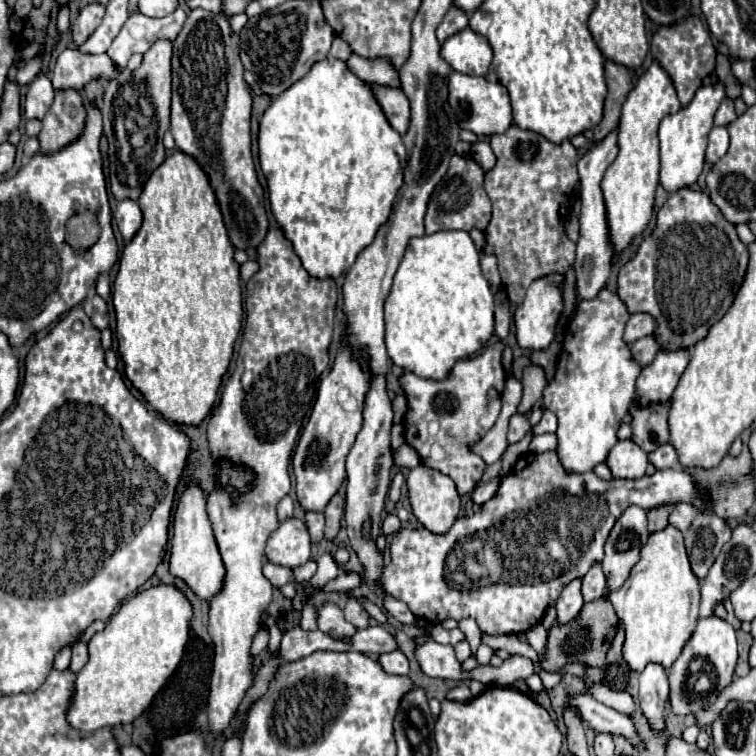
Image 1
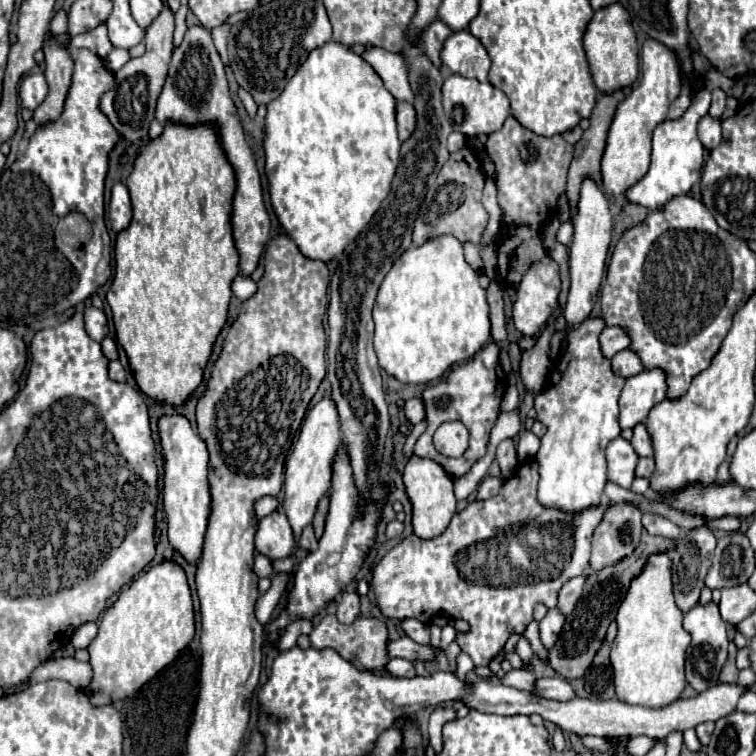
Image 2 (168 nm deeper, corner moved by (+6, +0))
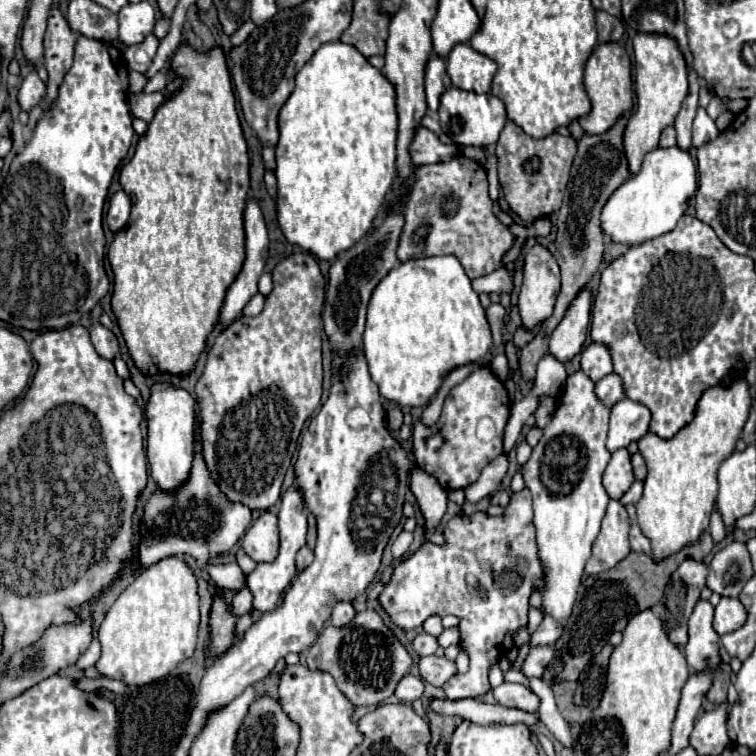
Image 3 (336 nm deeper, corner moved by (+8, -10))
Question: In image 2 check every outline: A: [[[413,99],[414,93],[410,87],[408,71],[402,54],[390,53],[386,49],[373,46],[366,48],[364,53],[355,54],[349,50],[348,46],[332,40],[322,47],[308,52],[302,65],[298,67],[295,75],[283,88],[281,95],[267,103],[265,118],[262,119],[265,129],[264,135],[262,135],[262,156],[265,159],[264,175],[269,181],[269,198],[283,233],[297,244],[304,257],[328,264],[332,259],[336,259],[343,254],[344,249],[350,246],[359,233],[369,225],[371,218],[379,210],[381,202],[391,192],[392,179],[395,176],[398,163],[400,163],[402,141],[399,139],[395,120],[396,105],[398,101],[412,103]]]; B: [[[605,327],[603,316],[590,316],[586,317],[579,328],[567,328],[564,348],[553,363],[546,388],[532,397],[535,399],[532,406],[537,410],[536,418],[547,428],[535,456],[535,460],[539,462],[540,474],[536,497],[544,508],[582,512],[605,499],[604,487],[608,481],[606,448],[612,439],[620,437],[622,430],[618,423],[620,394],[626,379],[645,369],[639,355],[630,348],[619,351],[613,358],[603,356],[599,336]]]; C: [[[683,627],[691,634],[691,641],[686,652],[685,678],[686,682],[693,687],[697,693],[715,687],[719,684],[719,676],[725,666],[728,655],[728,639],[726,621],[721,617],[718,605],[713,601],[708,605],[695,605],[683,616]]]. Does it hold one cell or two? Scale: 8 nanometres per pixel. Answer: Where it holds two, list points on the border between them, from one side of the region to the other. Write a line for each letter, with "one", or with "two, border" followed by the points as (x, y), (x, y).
A: two, border (360, 54), (374, 70), (384, 88), (397, 101)
B: two, border (611, 358), (611, 367), (625, 380)
C: one

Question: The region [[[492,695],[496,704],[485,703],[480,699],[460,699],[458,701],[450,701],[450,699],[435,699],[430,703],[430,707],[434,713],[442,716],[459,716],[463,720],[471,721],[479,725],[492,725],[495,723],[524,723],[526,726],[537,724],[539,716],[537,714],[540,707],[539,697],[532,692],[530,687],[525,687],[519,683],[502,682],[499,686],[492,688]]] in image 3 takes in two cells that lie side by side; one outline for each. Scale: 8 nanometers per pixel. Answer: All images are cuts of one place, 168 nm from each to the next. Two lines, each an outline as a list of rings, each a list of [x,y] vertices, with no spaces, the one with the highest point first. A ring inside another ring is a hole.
[[[502,682],[499,686],[492,688],[492,695],[496,704],[507,708],[521,709],[534,713],[540,707],[539,697],[532,692],[530,687],[519,683]]]
[[[446,698],[435,699],[430,703],[430,707],[434,713],[442,716],[459,716],[463,720],[479,725],[524,723],[529,726],[539,722],[537,712],[528,713],[528,711],[521,711],[521,709],[485,703],[480,699],[460,699],[458,701],[450,701]]]

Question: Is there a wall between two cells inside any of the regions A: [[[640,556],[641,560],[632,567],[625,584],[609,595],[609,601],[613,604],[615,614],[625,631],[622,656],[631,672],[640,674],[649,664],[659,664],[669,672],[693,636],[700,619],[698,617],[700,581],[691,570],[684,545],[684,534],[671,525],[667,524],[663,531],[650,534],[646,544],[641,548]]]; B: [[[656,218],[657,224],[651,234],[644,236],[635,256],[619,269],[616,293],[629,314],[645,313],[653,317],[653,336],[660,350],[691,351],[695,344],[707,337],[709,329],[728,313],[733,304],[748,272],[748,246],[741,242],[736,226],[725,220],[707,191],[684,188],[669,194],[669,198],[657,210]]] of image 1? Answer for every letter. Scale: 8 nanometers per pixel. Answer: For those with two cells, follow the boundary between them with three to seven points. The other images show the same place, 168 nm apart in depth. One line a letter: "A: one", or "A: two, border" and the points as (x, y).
A: one
B: one

